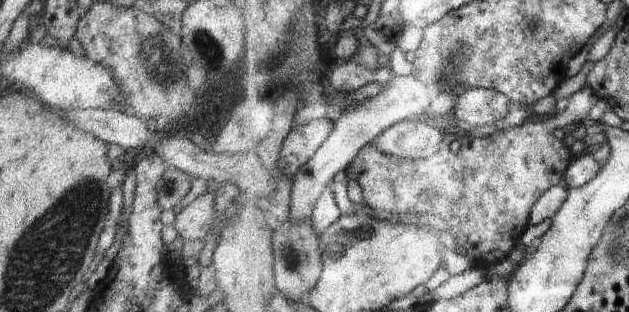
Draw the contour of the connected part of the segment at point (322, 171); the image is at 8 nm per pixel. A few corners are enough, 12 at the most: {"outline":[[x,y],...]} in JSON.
{"outline":[[394,75],[335,121],[296,177],[292,222],[393,123],[425,119],[434,89]]}

